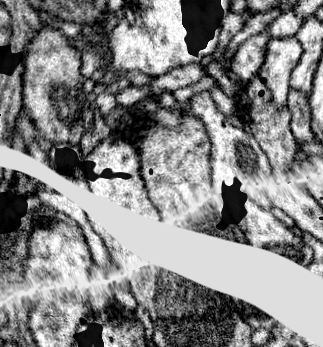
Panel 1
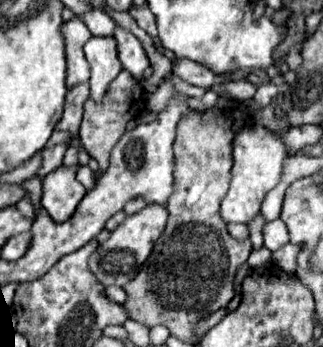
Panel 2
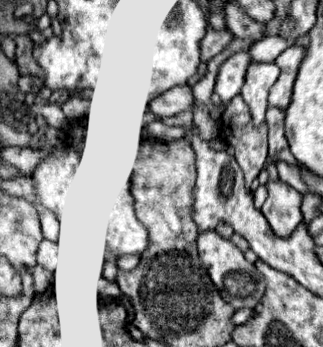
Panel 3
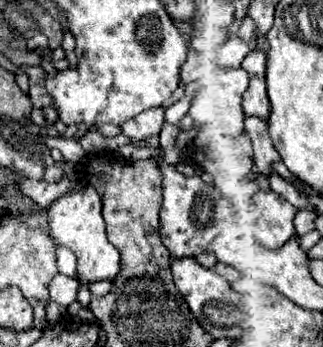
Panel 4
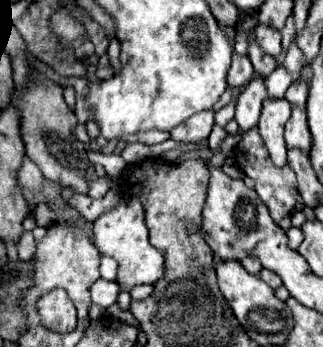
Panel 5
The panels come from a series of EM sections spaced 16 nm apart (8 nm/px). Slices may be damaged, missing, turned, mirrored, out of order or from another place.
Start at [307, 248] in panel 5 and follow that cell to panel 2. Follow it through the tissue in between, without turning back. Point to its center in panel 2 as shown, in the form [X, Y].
[60, 194]

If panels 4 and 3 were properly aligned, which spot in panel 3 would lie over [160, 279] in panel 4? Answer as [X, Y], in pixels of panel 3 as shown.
[186, 254]

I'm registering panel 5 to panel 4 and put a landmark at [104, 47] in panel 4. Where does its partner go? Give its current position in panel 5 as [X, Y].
[149, 50]

